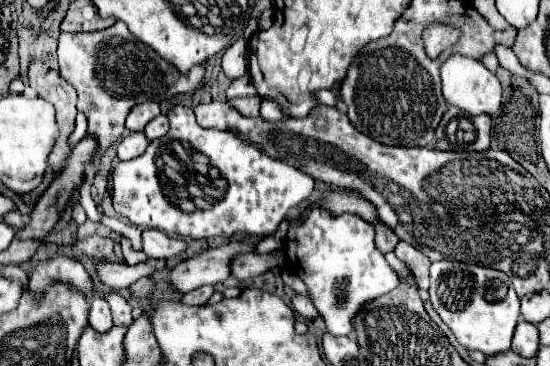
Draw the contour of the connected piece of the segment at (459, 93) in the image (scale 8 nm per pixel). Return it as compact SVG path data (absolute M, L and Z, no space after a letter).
M453 54L441 66L441 80L443 80L443 96L449 106L461 108L465 114L497 114L501 110L501 84L493 72L489 72L479 60Z

